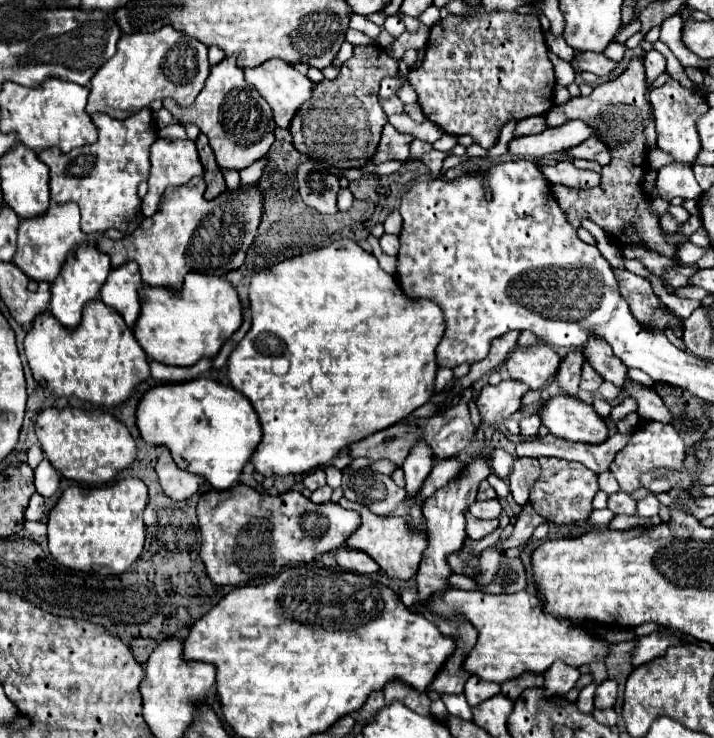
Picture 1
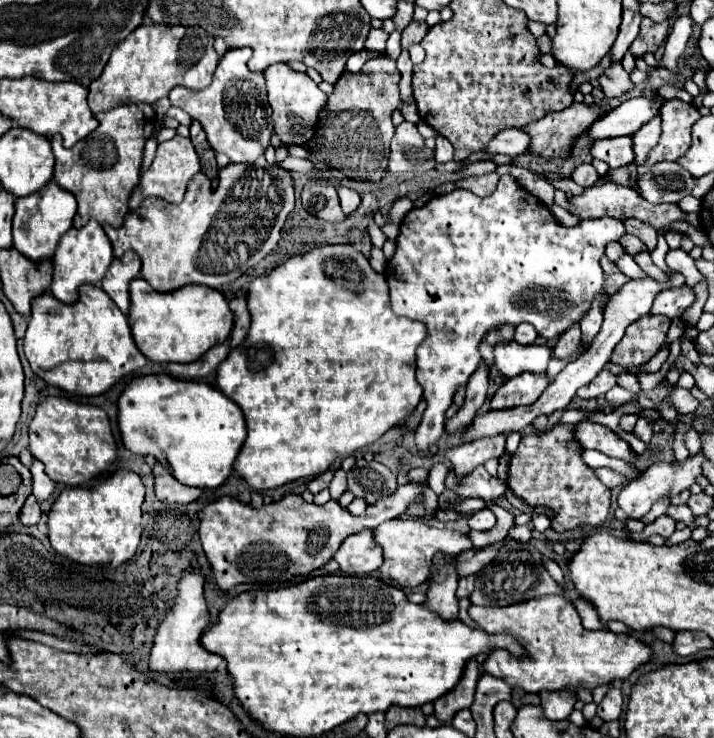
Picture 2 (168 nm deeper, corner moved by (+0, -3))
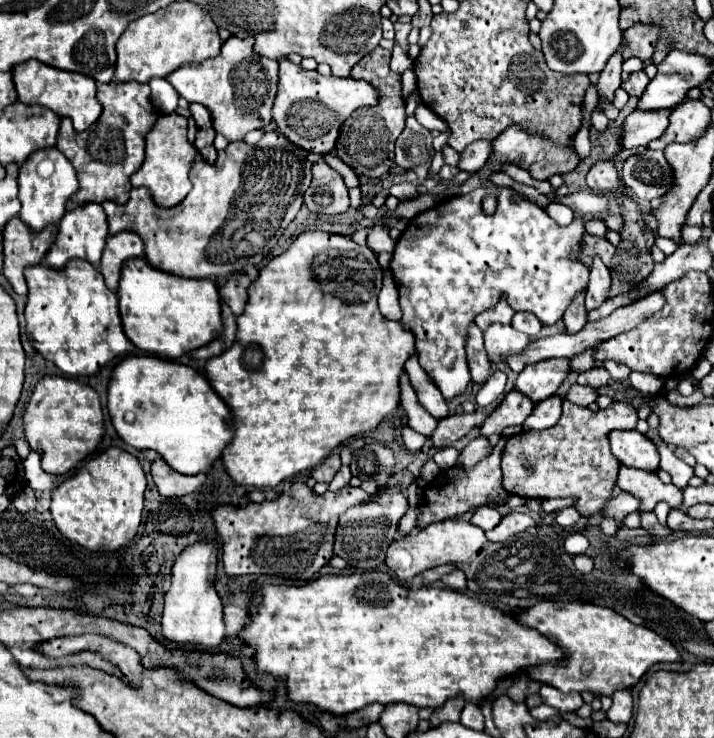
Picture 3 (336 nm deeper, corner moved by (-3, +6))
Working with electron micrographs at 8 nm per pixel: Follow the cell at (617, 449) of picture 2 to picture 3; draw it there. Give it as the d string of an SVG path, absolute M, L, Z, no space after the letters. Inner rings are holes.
M614 430L608 438L612 454L620 460L622 466L658 472L658 450L644 434L640 434L638 430Z

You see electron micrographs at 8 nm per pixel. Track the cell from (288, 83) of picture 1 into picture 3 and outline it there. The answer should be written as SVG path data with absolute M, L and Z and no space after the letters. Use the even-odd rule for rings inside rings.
M284 58L280 60L280 82L272 108L272 120L292 144L304 148L306 152L324 156L334 150L340 128L352 112L364 106L376 106L378 100L380 92L366 80L320 76L316 70L304 70Z

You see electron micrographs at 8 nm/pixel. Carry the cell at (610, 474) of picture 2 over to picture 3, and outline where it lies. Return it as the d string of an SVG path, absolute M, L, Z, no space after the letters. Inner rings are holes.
M620 466L618 472L618 486L640 498L640 510L652 510L658 502L666 502L670 508L680 508L682 506L682 490L676 488L674 484L664 484L656 474L644 472L644 470L634 470Z

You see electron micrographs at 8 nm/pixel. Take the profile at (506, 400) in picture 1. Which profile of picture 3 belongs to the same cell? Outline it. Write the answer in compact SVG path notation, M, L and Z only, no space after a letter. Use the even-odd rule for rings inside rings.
M550 358L538 364L526 366L516 380L516 388L526 394L532 402L542 402L550 394L556 394L558 386L570 372L570 360L566 358Z

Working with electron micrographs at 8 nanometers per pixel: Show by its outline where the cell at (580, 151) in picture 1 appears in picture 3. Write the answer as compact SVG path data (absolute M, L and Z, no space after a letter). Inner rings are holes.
M634 110L624 122L622 146L636 148L660 138L668 128L668 114L672 110Z

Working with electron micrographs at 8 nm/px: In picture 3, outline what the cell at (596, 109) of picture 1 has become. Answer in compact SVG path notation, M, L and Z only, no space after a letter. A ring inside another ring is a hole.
M514 124L514 126L510 126L506 132L502 132L492 144L494 144L494 146L492 146L492 154L490 154L488 162L482 166L482 170L478 170L474 176L470 176L470 178L458 188L458 192L442 192L442 194L438 196L440 200L446 200L446 198L450 198L450 196L468 194L468 192L472 192L474 188L484 188L484 190L486 190L486 194L484 194L484 210L486 210L486 212L494 212L494 208L496 208L496 196L498 196L498 186L496 186L494 182L490 182L488 178L490 178L492 174L500 172L502 166L506 166L506 164L516 164L516 166L528 170L534 180L548 180L548 178L554 176L554 174L566 174L566 172L571 172L580 162L572 143L568 146L556 146L556 144L544 140L542 136L526 134L526 130L520 128L518 124Z

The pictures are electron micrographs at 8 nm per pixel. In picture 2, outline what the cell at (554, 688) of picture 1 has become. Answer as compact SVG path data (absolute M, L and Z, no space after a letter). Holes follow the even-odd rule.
M541 691L541 707L551 721L563 721L571 715L575 705L575 693L573 691Z

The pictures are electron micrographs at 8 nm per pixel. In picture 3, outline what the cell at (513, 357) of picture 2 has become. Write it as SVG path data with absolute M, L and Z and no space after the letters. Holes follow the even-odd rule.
M492 324L488 330L484 330L484 348L492 362L500 362L500 356L504 354L520 354L528 344L530 338L512 326Z

